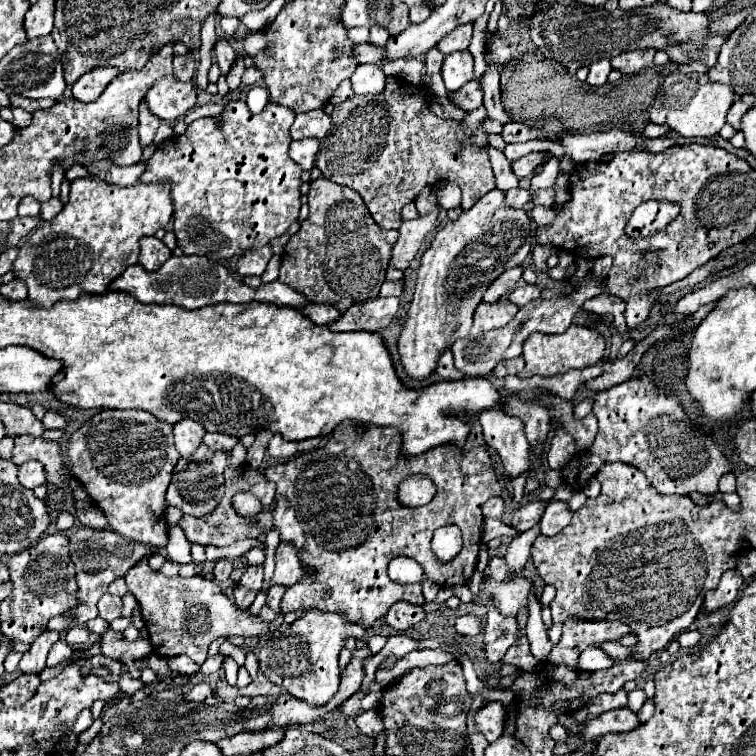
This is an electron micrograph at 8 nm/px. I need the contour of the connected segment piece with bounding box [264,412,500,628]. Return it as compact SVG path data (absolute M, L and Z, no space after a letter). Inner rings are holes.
M460 412L452 414L470 424L470 434L462 448L446 444L422 456L404 458L402 434L396 432L396 428L360 426L344 420L330 434L326 446L264 470L266 478L276 484L276 496L286 496L296 510L306 534L306 544L298 552L298 558L302 566L316 572L314 582L322 586L290 586L280 604L282 616L306 610L344 612L350 620L368 628L374 620L386 616L388 608L400 600L422 606L426 602L422 586L400 586L388 578L388 564L396 556L414 558L424 568L426 578L438 586L470 582L482 544L482 504L492 496L500 496L500 484L478 418ZM430 454L434 460L430 460ZM418 466L434 466L434 474L428 476L438 486L438 492L436 498L422 508L404 508L396 500L398 484L404 476L418 472ZM446 524L460 526L464 548L456 560L442 564L434 558L430 540L434 530Z

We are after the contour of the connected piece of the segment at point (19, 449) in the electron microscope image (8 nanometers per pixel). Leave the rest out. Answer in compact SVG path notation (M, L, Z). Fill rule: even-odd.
M20 436L14 446L14 464L24 464L30 460L38 460L44 466L46 480L50 484L56 484L58 488L68 486L68 470L64 470L64 456L60 450L60 444L56 442L46 442L42 438L32 438L32 436Z

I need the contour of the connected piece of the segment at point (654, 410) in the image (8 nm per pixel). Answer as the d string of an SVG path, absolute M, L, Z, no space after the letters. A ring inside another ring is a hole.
M648 376L642 378L632 378L624 384L618 384L610 390L594 394L594 406L592 412L598 418L598 434L594 438L594 444L586 452L576 452L570 462L560 470L562 480L566 486L570 486L574 492L580 492L582 488L588 486L588 482L598 474L598 470L606 462L624 462L630 466L640 468L646 476L648 482L660 492L660 494L680 494L680 496L690 496L692 492L700 494L716 494L718 492L718 480L734 470L734 464L720 452L718 444L704 432L700 432L698 426L690 422L686 412L682 410L680 402L676 396L666 396L656 390L652 380Z

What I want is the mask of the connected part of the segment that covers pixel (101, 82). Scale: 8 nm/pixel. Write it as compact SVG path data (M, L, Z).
M112 66L94 68L92 72L86 72L84 76L80 76L80 80L74 82L72 96L80 102L94 102L116 76L118 76L118 68Z

